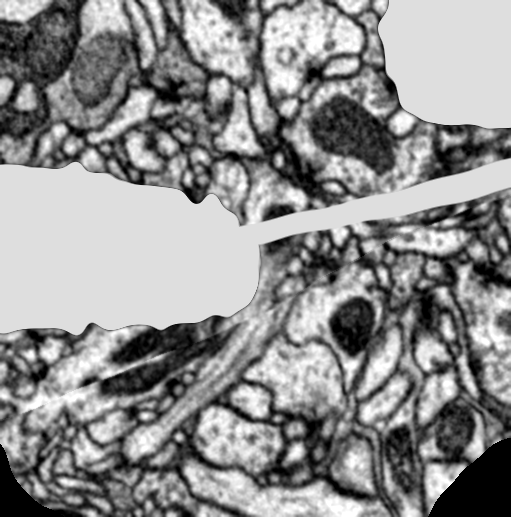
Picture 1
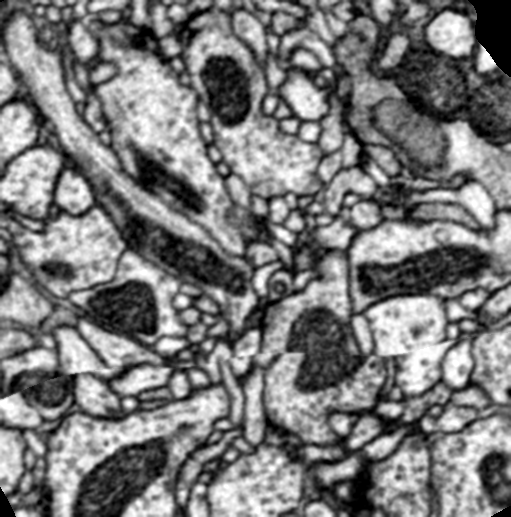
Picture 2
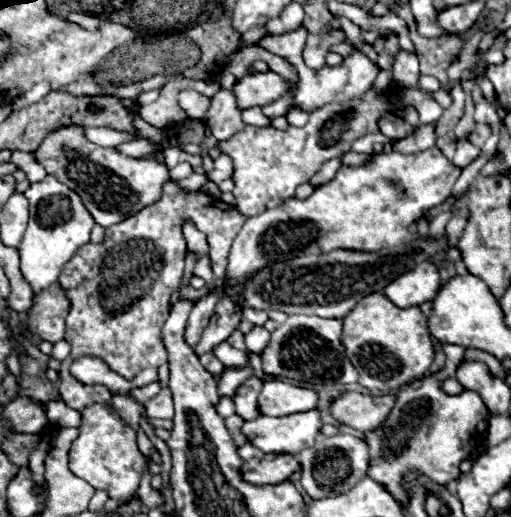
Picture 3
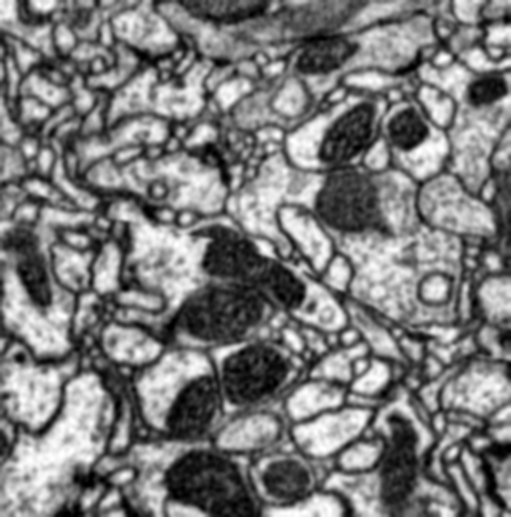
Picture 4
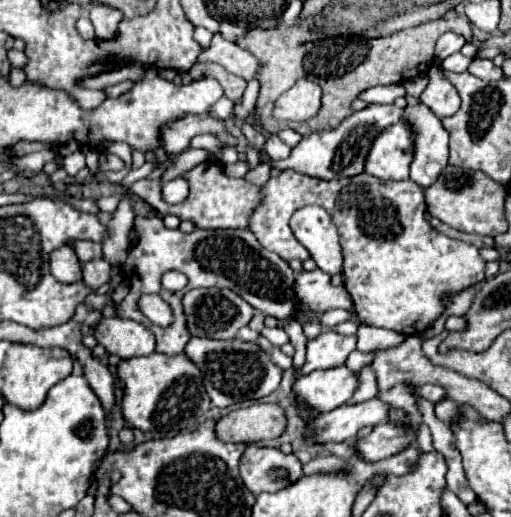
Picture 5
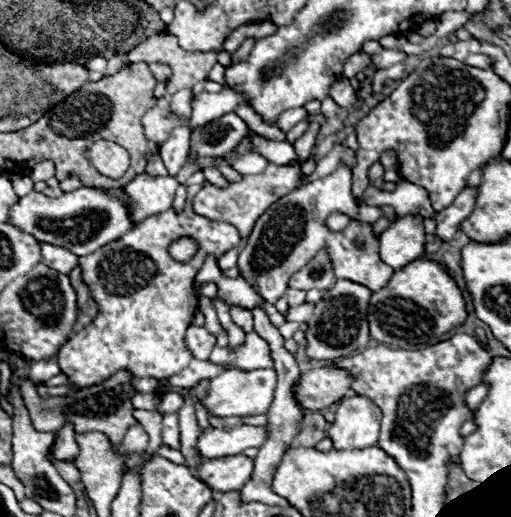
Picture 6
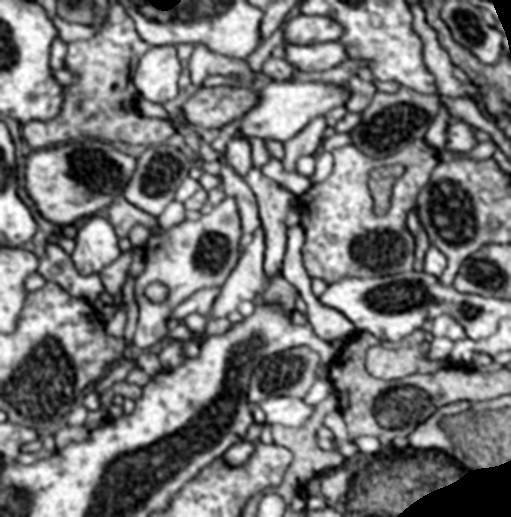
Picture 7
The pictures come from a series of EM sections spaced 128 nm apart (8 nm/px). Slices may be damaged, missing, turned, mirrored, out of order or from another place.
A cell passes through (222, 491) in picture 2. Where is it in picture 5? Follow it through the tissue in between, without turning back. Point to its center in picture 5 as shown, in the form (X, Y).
(433, 393)

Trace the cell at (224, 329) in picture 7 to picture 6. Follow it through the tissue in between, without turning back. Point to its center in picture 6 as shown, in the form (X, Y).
(248, 164)

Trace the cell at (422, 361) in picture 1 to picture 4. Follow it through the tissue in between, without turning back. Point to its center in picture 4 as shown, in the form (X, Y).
(336, 366)

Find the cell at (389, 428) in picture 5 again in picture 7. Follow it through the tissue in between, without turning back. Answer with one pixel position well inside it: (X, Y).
(301, 30)

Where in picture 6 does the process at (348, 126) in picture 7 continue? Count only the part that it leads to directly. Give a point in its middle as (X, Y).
(147, 403)

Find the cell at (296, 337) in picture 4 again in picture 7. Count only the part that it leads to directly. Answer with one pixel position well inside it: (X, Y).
(185, 190)

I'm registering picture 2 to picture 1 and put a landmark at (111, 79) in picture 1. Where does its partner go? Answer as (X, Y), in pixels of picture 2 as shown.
(392, 133)

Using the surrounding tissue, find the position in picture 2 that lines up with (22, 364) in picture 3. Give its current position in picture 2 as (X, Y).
(376, 466)

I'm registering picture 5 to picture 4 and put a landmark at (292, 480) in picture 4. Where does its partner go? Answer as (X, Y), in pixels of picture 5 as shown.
(281, 476)

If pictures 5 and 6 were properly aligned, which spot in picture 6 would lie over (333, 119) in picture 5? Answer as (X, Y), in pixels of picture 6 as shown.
(114, 167)

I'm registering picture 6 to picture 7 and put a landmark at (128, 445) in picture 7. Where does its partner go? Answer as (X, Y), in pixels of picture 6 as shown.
(344, 44)

